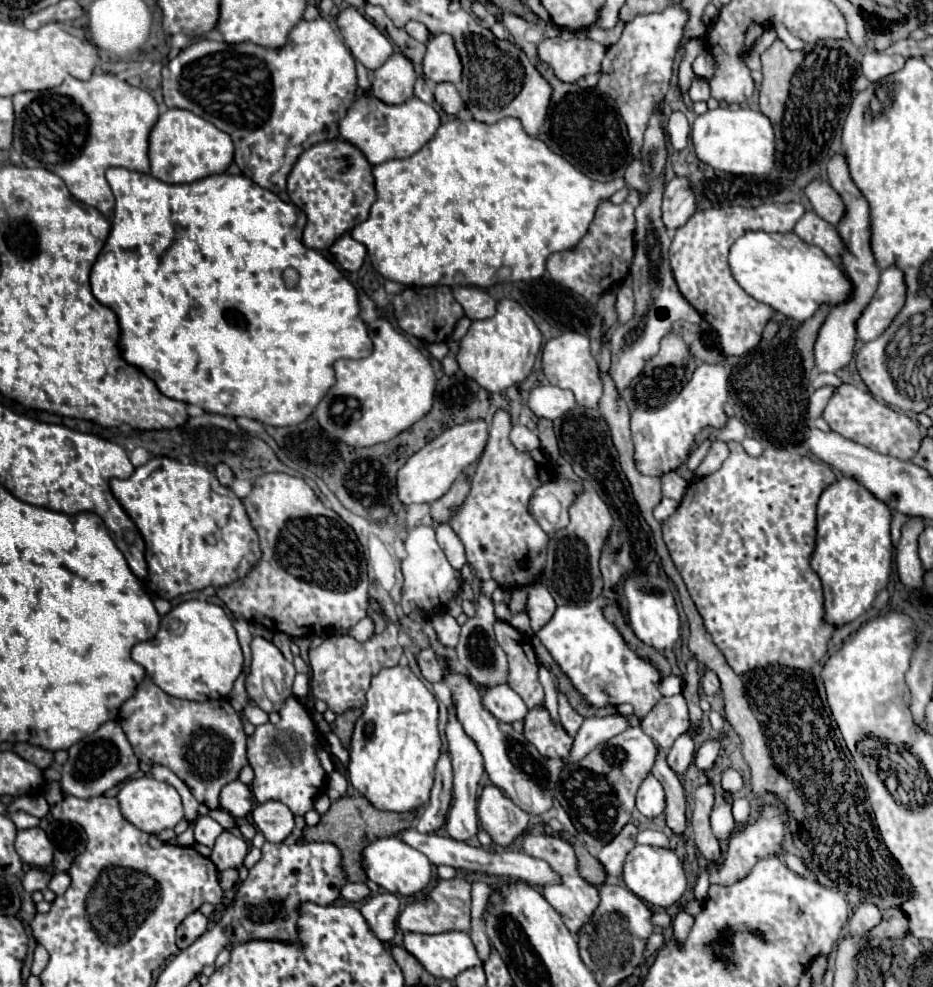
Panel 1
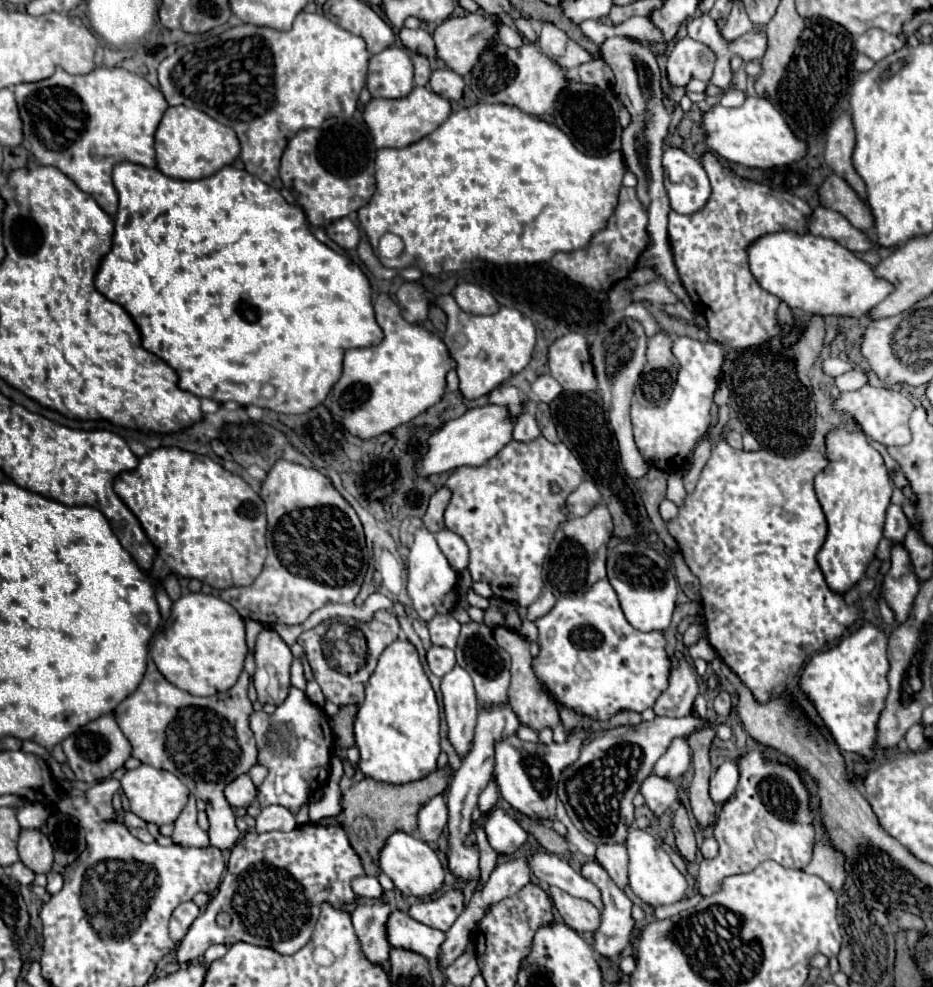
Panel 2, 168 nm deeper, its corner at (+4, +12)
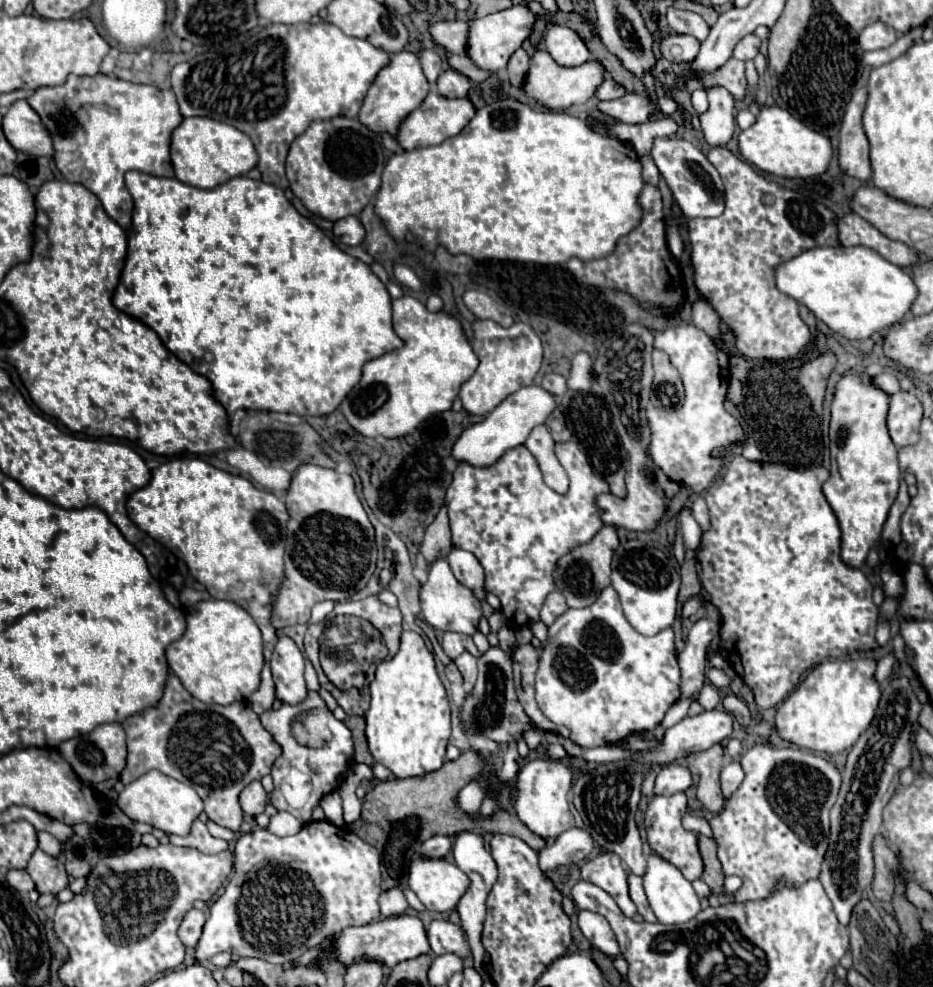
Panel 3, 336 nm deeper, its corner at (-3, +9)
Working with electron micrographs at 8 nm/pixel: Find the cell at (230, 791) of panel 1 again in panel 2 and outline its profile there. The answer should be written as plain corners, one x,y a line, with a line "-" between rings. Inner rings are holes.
242,774
242,776
238,776
234,782
230,782
226,786
224,794
226,794
226,800
230,802
230,806
234,806
234,808
248,808
254,802
258,790
252,784
250,776

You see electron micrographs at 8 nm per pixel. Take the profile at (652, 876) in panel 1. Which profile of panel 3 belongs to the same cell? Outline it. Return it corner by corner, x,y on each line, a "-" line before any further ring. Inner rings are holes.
651,853
647,857
647,871
643,875
643,887
647,893
649,905
661,923
667,923
667,925
685,923
685,921
693,919
693,915
697,915
697,911
701,911
699,897
693,891
691,881
687,881
673,863
669,863
667,859
663,859
657,853

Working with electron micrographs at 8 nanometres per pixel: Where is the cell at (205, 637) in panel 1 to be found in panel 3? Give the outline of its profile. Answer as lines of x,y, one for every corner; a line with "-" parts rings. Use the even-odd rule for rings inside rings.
217,599
199,601
187,609
187,629
181,639
167,645
165,655
167,655
169,669
181,679
183,687
195,699
203,703
219,703
219,705
229,705
237,699
245,701
259,687
259,675
265,663
261,631
253,621
253,617
243,607
229,601
217,601

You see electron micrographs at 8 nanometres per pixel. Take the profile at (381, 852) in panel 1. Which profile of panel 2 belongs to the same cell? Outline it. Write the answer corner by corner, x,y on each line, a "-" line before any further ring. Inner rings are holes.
396,832
386,840
386,844
380,852
380,868
384,874
388,874
392,878
392,882
396,884
396,888
402,894
416,896
416,898
432,896
434,892
438,892
444,884
444,874
446,874
436,852
426,842
422,842
410,834
404,834
404,832

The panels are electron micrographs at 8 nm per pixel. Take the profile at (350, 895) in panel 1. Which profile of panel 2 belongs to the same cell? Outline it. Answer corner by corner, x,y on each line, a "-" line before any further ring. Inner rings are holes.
362,876
362,878
356,878
352,882
352,888
358,896
362,898
368,898
368,900
380,900
382,894
384,894
384,888
380,886
378,878
376,876

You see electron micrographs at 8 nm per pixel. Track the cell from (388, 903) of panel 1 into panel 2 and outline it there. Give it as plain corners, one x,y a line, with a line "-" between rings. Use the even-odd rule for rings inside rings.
382,902
358,904
352,912
354,932
358,942
362,944
362,954
370,964
386,964
388,962
388,940
386,940
386,920
390,914
390,906

